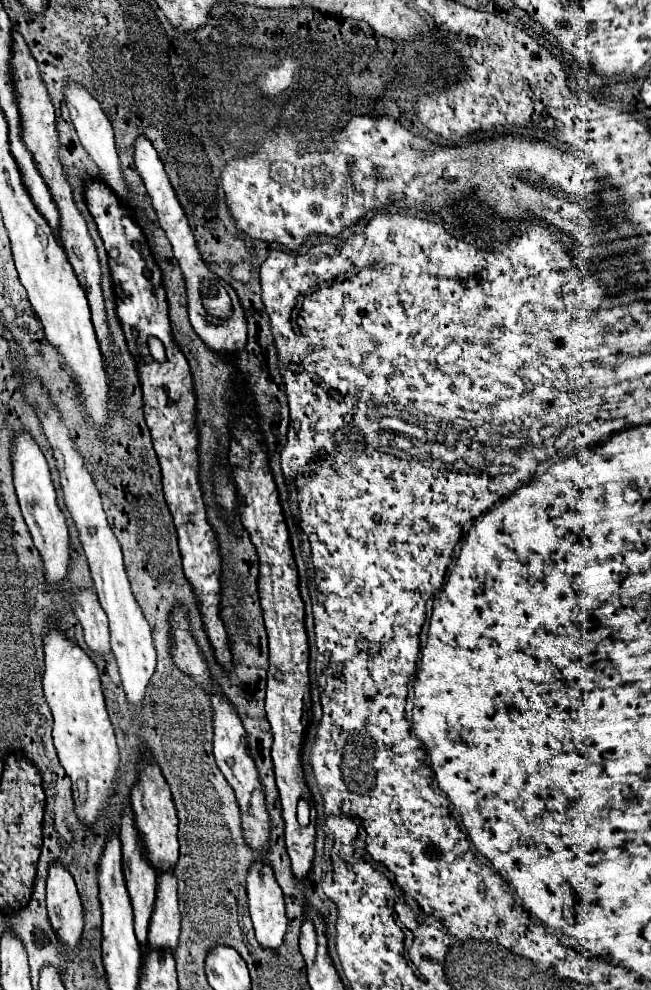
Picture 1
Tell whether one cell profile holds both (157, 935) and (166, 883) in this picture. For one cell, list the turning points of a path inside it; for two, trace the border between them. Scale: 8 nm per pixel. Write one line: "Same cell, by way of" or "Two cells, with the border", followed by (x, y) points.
Same cell, by way of (167, 927)

